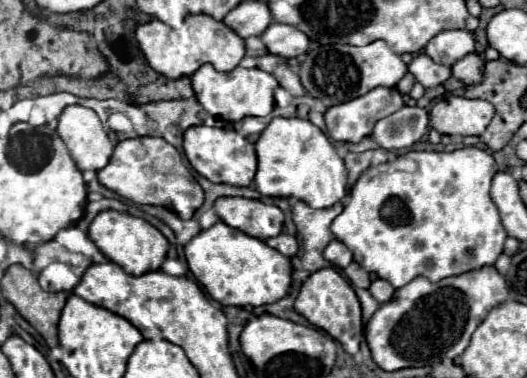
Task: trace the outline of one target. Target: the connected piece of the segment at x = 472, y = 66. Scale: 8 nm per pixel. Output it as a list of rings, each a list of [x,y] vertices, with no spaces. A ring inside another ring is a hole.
[[[466,54],[464,58],[460,58],[458,62],[452,64],[452,76],[462,80],[466,86],[480,82],[482,80],[482,66],[484,60],[478,54]]]

